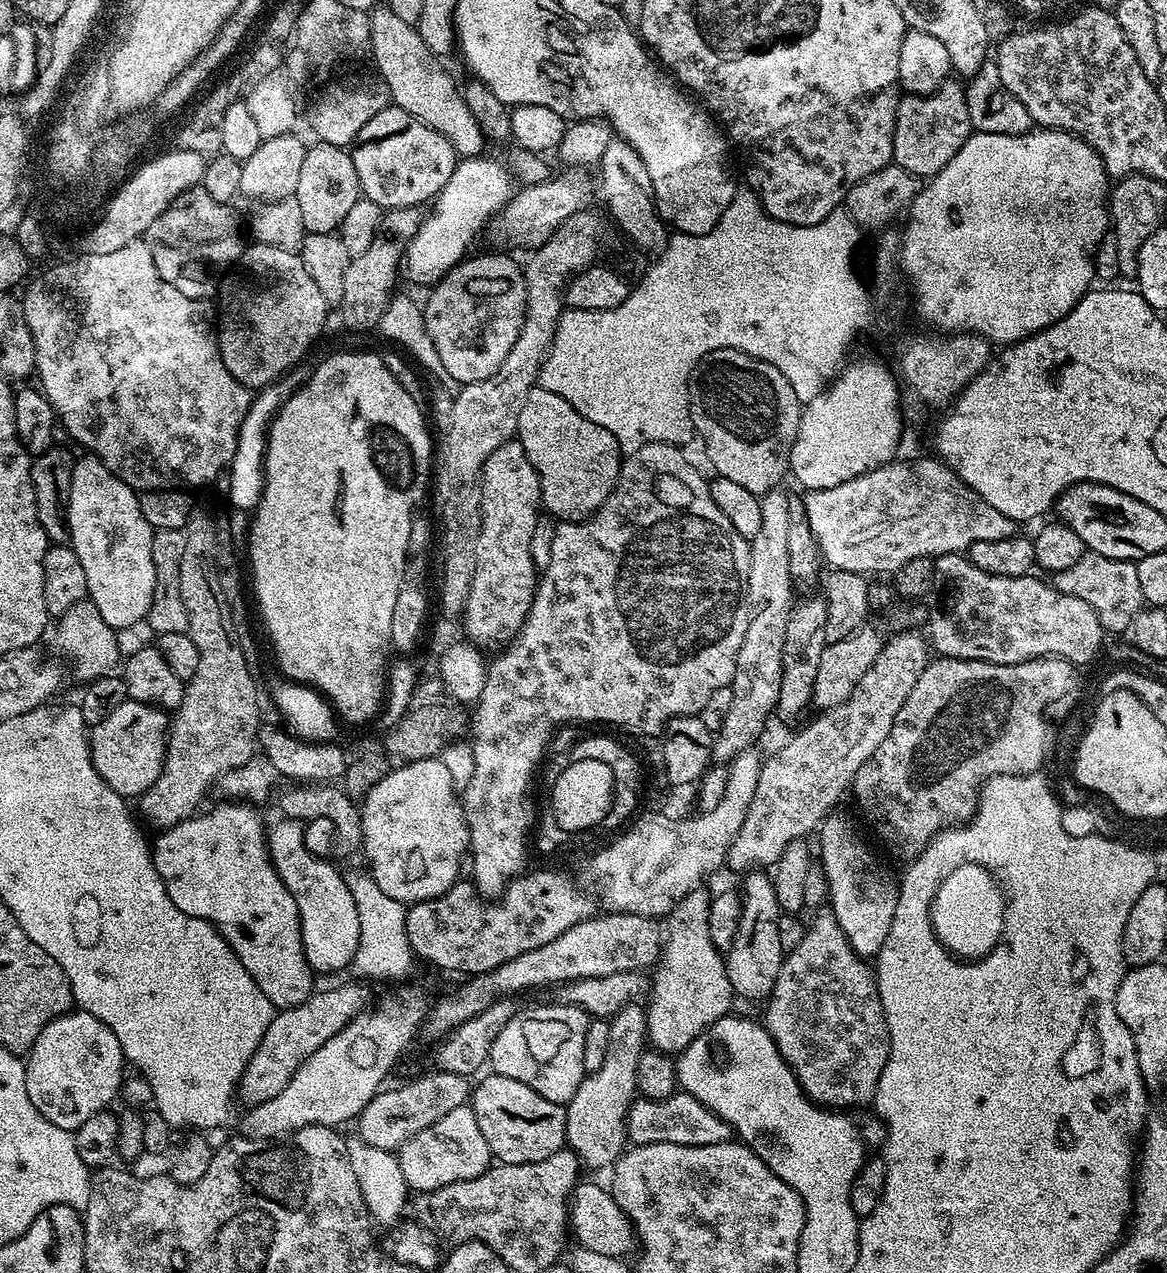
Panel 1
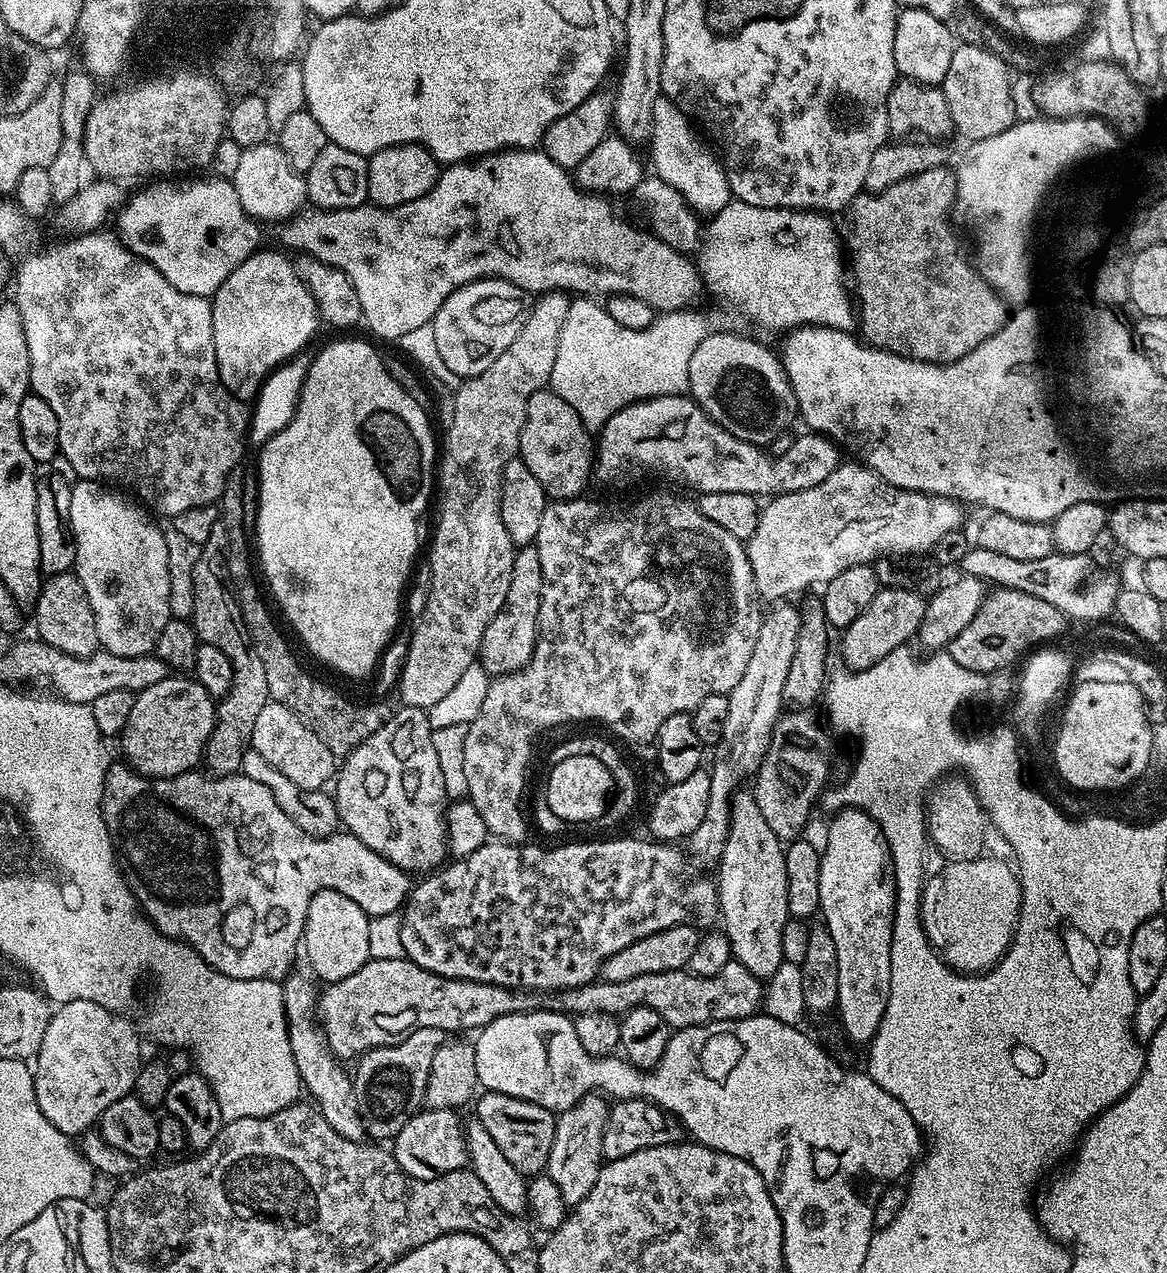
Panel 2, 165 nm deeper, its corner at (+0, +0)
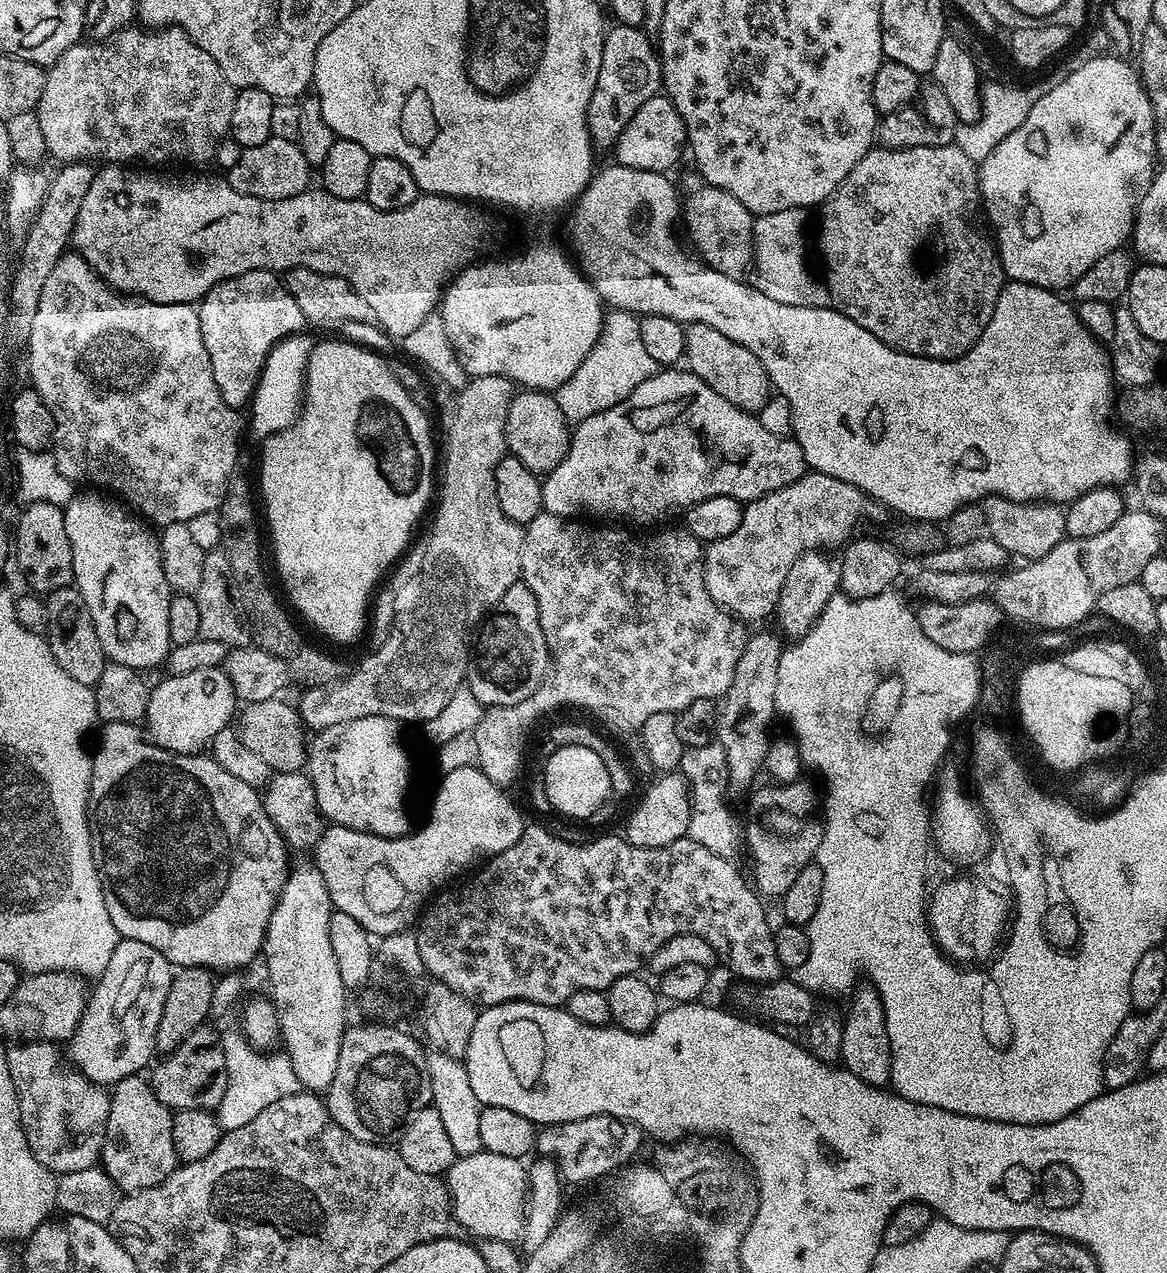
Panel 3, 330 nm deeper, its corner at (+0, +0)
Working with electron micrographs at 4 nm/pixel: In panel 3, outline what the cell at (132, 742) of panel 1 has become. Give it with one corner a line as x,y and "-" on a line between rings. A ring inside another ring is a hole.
218,667
210,670
193,670
191,674
181,676
165,675
163,679
164,681
157,688
155,685
148,694
146,725
148,724
147,735
152,743
183,756
191,756
207,749
211,745
214,734
218,734
218,730
229,727
238,712
236,691
230,678
224,673
223,667

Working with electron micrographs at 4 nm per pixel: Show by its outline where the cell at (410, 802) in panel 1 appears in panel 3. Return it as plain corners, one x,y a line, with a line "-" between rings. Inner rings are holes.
385,716
358,718
338,726
319,729
311,737
307,753
307,775
312,777
316,801
325,821
359,832
372,832
375,836
406,836
410,831
408,812
404,809
404,795
408,792
408,779
412,776
412,760
408,748
400,737
401,721

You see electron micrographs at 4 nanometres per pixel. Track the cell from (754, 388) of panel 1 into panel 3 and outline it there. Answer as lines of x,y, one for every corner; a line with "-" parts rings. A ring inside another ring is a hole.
705,323
694,326
696,340
689,343
686,352
687,371
702,378
716,394
721,394
736,408
756,414
768,403
771,394
771,380
765,368
750,350
746,350
740,343
732,342
724,334
714,330

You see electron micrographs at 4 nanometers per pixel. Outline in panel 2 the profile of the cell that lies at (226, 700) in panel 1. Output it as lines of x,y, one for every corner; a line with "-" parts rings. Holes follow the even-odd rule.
198,560
194,562
194,610
190,617
190,623
196,629
196,635
201,641
210,646
218,646
228,655
234,670
234,679
230,690
224,696
219,697
216,706
216,724
213,727
208,746
204,749
203,763
209,764
211,770
217,776
230,776
240,772
240,763
244,757
246,749
249,747
251,730
254,729
254,722
257,721
258,714
262,708
268,704
270,697
266,686
266,669
262,666
262,658
250,647
241,625
238,623
237,613
230,603
229,590
226,587
222,576
212,576
208,572
208,560

